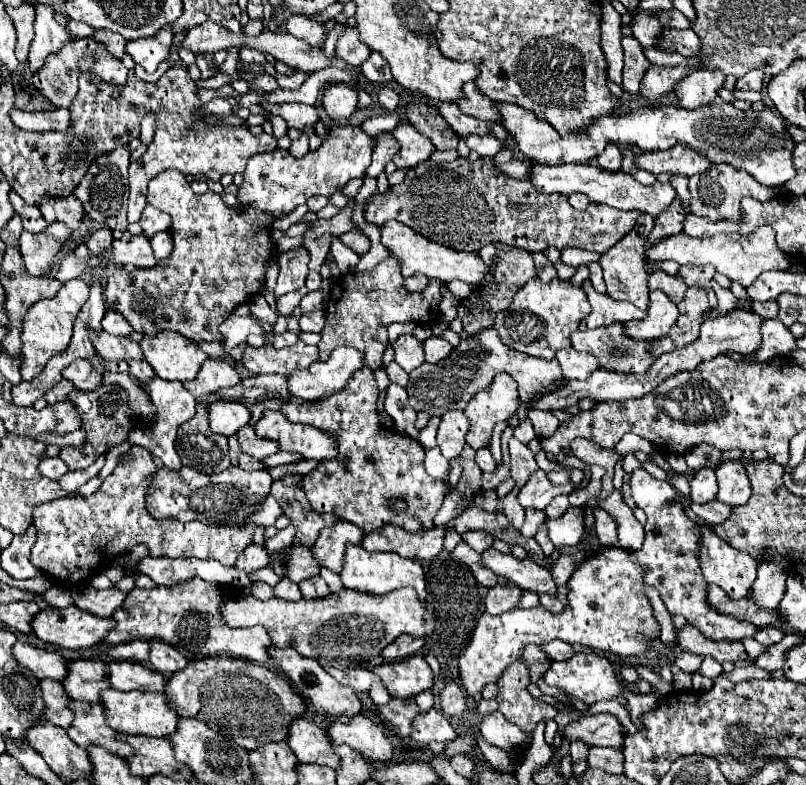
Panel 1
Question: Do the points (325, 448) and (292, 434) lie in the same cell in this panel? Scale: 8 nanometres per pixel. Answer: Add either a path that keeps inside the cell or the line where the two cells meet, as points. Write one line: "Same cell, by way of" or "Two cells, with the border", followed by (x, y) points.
Same cell, by way of (309, 436)

